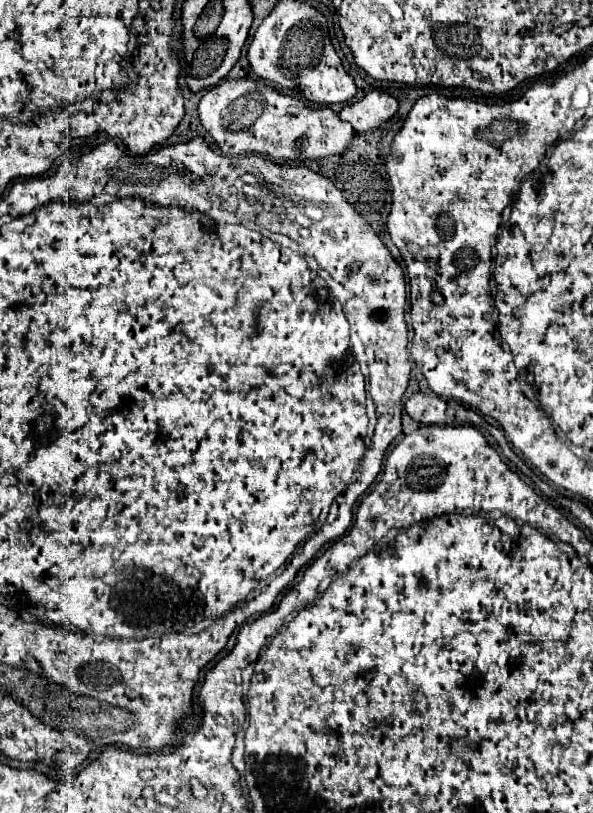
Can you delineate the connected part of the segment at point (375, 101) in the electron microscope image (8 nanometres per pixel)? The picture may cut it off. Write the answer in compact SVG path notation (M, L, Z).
M371 91L361 101L345 105L339 117L341 121L351 123L357 133L367 133L387 123L397 113L397 107L399 103L391 95L385 95L381 91Z

